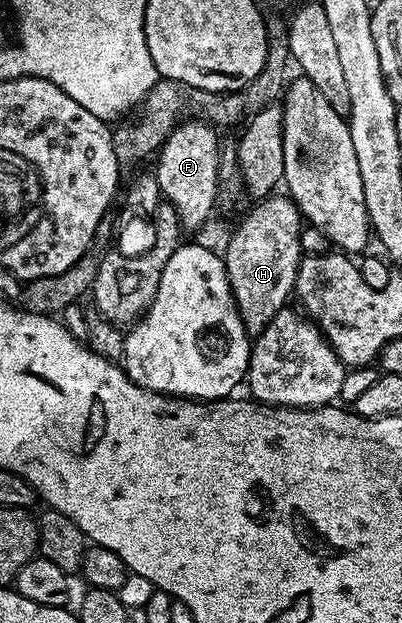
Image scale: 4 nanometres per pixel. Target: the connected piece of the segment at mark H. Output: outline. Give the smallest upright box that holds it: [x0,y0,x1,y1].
[223,194,303,338]

